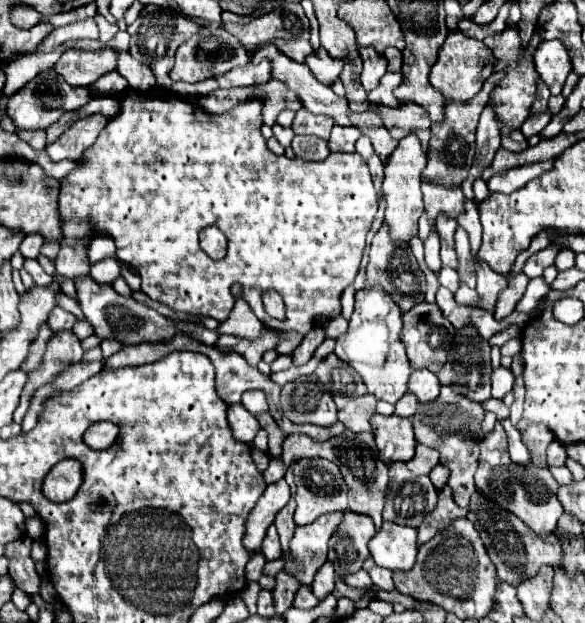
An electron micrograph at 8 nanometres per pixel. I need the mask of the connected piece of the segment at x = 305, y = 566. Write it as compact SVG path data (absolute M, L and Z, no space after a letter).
M327 513L309 525L297 527L291 539L291 555L283 571L299 577L299 585L311 585L317 569L327 561L327 543L341 523L343 513Z

